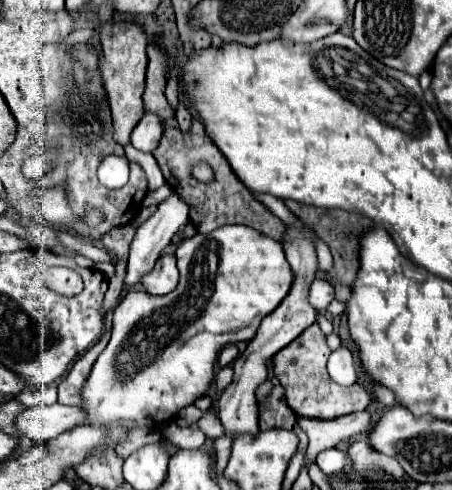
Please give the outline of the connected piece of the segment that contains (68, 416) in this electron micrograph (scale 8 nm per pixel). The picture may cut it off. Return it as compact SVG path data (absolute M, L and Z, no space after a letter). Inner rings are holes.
M60 403L48 407L24 407L22 413L16 417L16 429L32 439L34 443L46 443L68 431L70 427L82 425L84 413L80 407L66 407Z

